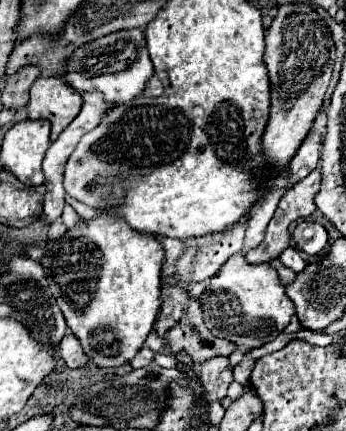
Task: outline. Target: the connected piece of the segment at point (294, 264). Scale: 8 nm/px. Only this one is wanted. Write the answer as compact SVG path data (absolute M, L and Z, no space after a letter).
M289 247L287 251L283 251L283 255L279 257L279 261L285 265L285 267L289 267L289 269L293 269L295 273L299 273L299 271L303 271L303 267L307 265L305 261L303 261L303 257L301 257L301 253L295 249L295 247Z

